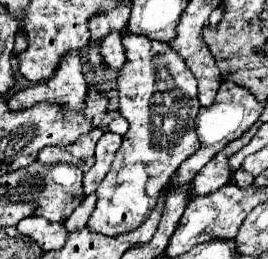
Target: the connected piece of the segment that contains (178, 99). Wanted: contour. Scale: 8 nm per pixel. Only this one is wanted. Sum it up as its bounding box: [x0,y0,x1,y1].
[88,31,200,235]

